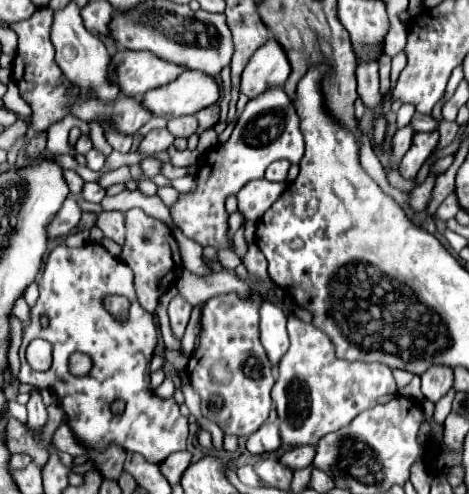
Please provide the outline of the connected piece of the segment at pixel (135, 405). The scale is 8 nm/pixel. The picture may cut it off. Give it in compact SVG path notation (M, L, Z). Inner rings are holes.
M60 243L58 247L54 247L50 251L50 255L44 263L44 269L42 269L42 275L38 281L38 289L40 289L40 297L38 297L36 305L30 307L30 323L24 327L24 339L22 339L22 347L20 347L18 379L34 385L36 389L50 389L60 399L60 405L62 405L64 413L68 415L70 429L90 449L100 451L110 443L118 443L126 451L136 451L136 453L144 455L150 463L162 463L174 451L186 449L188 417L182 415L182 411L174 399L158 399L148 389L148 385L150 385L150 361L152 361L152 355L156 349L158 327L156 327L156 317L152 313L148 313L146 309L142 309L136 301L132 269L128 269L128 265L124 265L124 261L112 257L98 243L86 243L82 247L68 247L68 245ZM106 295L124 295L132 301L132 311L130 311L128 321L120 323L104 309L104 297ZM42 313L46 313L50 317L50 325L46 329L42 329L38 325L38 317ZM34 337L42 337L48 343L52 343L52 347L54 347L52 367L44 373L30 369L30 365L24 357L26 345ZM76 351L90 355L94 361L94 367L86 377L74 377L68 373L68 359ZM116 399L122 399L126 403L126 409L122 415L114 415L110 411L110 405Z

